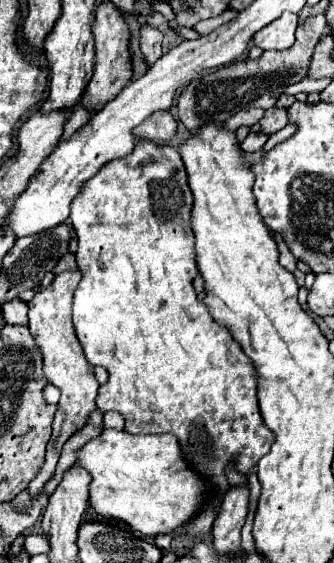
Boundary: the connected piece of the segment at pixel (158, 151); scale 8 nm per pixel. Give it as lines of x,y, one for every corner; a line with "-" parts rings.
134,138
134,150
118,160
112,160
108,164
104,164
100,168
100,172
96,176
92,176
88,182
82,184
76,200
72,200
72,212
70,212
70,222
76,228
78,234
78,252
76,252
76,264
78,270
82,272
82,280
74,292
74,330
76,336
84,348
84,354
88,358
88,362
92,366
102,366
108,370
110,378
104,386
100,386
98,390
98,410
108,412
108,410
116,410
126,418
126,432
130,434
160,434
160,432
170,432
178,438
178,444
182,448
184,460
192,466
192,470
206,482
206,500
200,506
200,512
182,526
184,534
196,542
196,540
206,540
212,532
212,524
216,520
216,516
220,514
220,502
224,500
230,484
228,484
228,476
226,476
226,466
234,464
236,472
240,474
248,474
258,460
268,454
274,436
272,430
264,424
264,420
260,420
260,406
256,404
256,370
252,370
252,360
248,360
248,356
244,356
240,344
236,344
236,340
232,340
232,334
228,332
228,328
224,328
222,324
218,324
208,306
198,300
198,294
194,290
194,278
198,276
198,268
196,268
196,252
194,252
194,244
196,244
196,236
190,228
190,216
192,216
192,190
188,188
188,174
184,172
184,162
182,156
170,148
170,146
162,146
162,144
154,144
148,138

